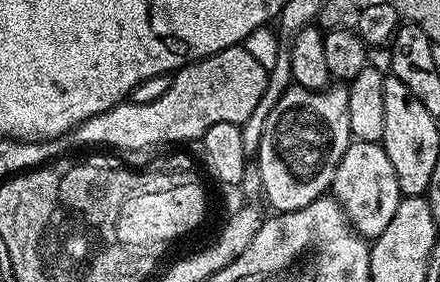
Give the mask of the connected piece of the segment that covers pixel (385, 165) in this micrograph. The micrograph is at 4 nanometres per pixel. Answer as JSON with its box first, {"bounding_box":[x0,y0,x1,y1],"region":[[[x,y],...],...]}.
{"bounding_box":[332,140,404,240],"region":[[[357,140],[351,141],[336,168],[332,196],[342,205],[342,211],[354,231],[367,240],[378,238],[380,232],[388,228],[404,197],[400,182],[396,180],[396,171],[392,169],[392,160],[388,160],[388,152],[384,152],[377,142]]]}

